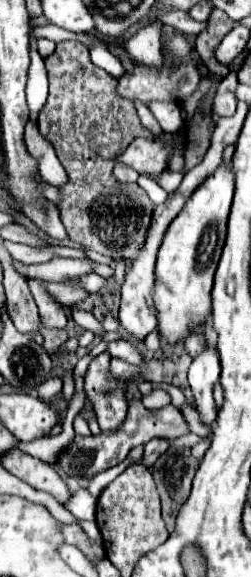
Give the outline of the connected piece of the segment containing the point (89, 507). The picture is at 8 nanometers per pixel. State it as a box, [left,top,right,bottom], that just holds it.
[65,489,97,521]

